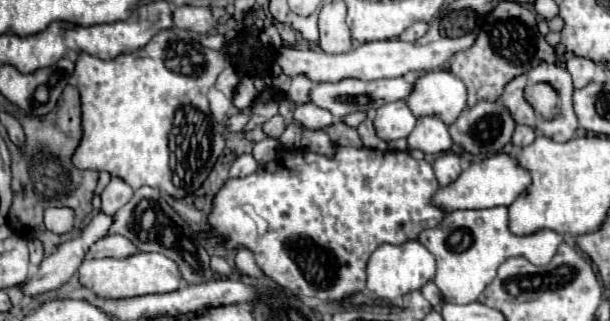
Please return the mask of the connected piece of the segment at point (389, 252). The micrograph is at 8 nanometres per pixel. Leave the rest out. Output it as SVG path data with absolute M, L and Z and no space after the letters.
M405 241L405 245L381 245L373 251L367 263L367 289L387 301L395 301L409 291L421 289L435 277L435 257L419 241Z

